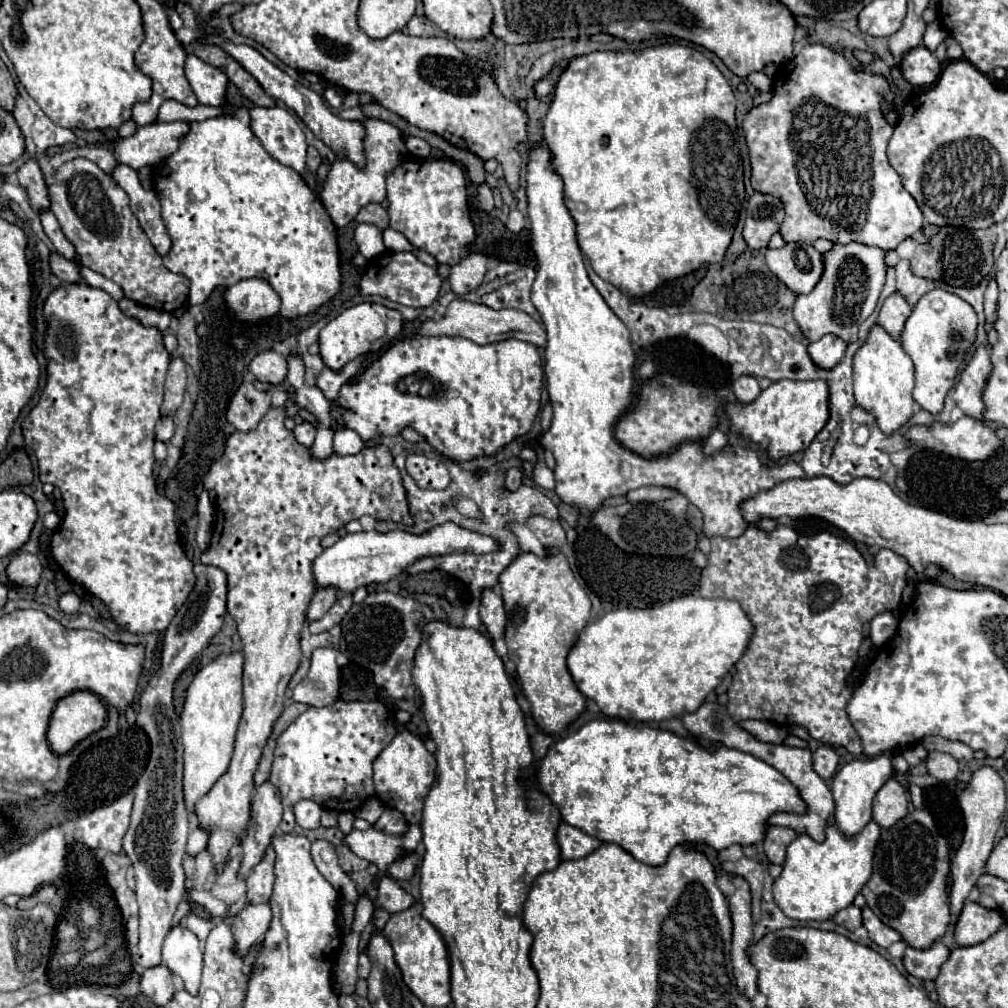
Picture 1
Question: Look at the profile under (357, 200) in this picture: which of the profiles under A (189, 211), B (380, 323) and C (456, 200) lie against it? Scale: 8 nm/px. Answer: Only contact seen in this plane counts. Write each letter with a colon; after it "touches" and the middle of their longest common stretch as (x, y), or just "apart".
A: touches (327, 212)
B: apart
C: touches (390, 172)

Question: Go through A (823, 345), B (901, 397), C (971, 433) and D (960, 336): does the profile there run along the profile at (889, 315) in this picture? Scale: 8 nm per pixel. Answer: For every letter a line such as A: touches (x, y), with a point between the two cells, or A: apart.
A: apart
B: touches (887, 332)
C: apart
D: touches (904, 323)

